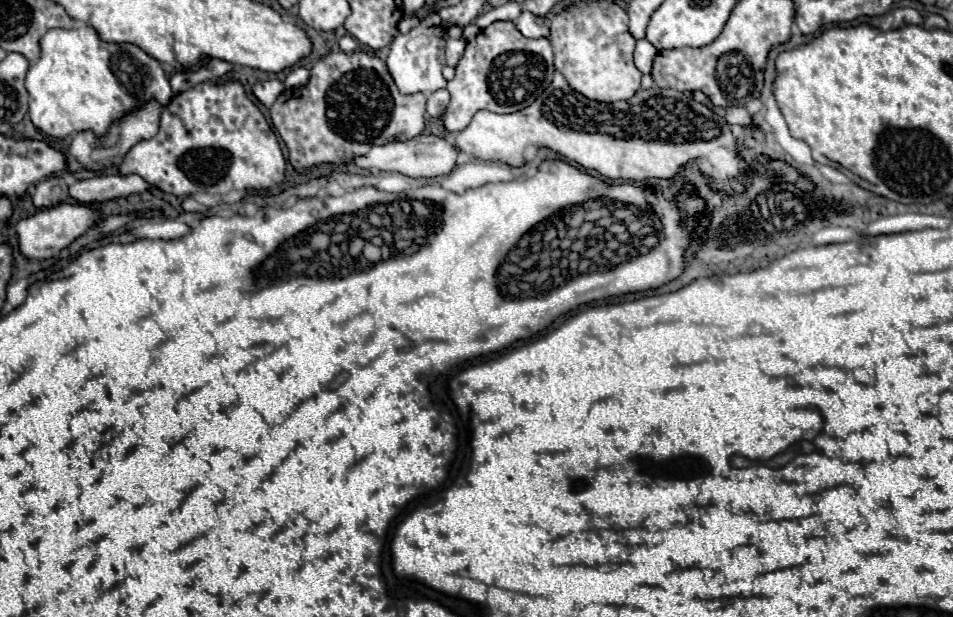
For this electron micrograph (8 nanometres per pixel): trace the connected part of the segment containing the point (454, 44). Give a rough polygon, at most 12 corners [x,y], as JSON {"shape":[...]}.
{"shape":[[462,38],[446,42],[446,64],[454,68],[464,54]]}

